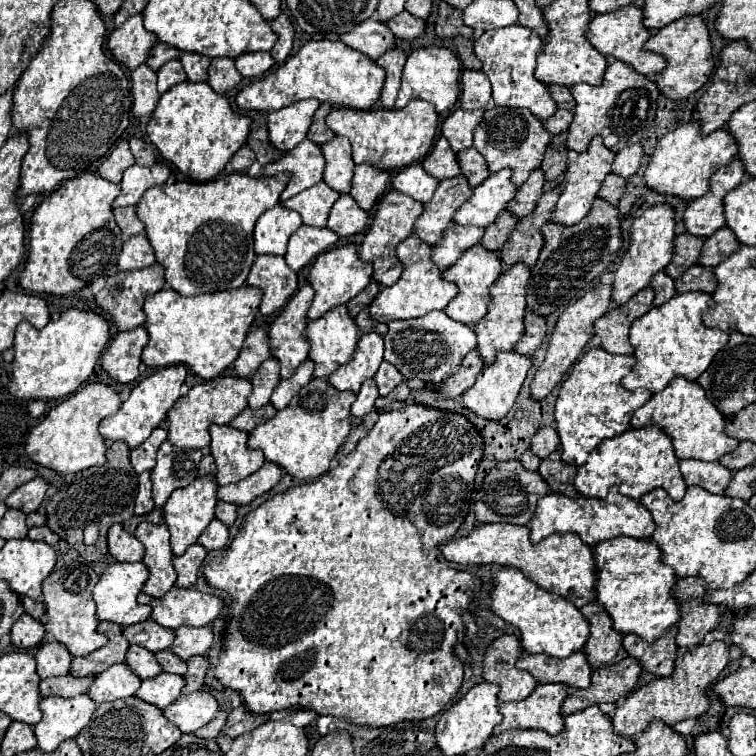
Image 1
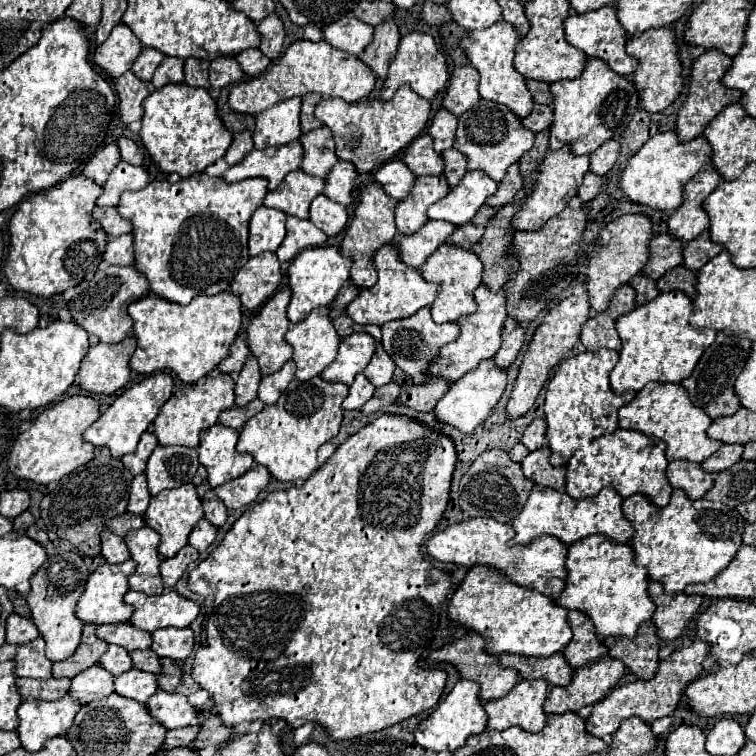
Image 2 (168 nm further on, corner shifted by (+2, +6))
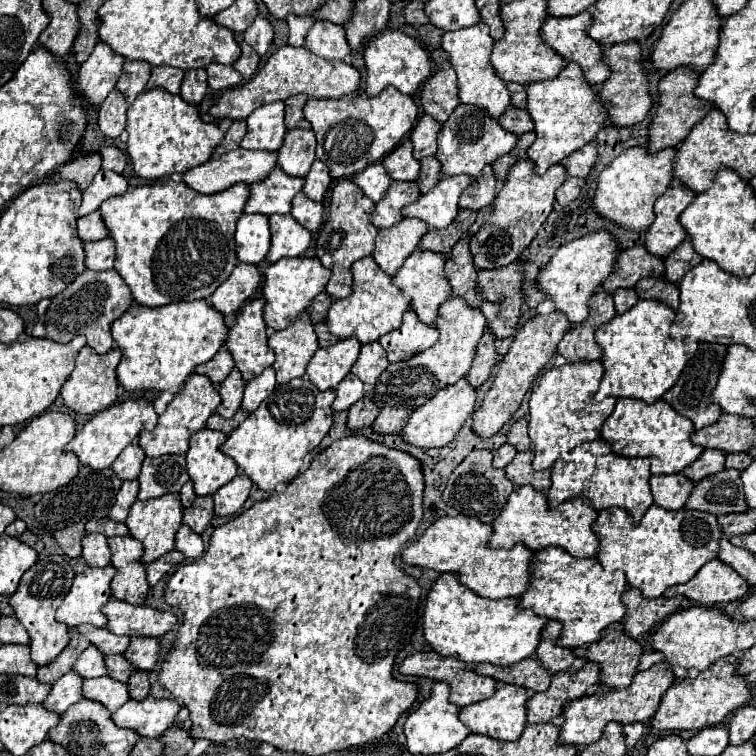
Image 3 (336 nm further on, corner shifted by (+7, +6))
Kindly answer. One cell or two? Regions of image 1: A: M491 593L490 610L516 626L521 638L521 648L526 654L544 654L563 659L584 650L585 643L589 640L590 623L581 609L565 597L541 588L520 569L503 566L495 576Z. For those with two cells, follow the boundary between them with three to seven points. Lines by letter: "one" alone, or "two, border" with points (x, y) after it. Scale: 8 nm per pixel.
A: one

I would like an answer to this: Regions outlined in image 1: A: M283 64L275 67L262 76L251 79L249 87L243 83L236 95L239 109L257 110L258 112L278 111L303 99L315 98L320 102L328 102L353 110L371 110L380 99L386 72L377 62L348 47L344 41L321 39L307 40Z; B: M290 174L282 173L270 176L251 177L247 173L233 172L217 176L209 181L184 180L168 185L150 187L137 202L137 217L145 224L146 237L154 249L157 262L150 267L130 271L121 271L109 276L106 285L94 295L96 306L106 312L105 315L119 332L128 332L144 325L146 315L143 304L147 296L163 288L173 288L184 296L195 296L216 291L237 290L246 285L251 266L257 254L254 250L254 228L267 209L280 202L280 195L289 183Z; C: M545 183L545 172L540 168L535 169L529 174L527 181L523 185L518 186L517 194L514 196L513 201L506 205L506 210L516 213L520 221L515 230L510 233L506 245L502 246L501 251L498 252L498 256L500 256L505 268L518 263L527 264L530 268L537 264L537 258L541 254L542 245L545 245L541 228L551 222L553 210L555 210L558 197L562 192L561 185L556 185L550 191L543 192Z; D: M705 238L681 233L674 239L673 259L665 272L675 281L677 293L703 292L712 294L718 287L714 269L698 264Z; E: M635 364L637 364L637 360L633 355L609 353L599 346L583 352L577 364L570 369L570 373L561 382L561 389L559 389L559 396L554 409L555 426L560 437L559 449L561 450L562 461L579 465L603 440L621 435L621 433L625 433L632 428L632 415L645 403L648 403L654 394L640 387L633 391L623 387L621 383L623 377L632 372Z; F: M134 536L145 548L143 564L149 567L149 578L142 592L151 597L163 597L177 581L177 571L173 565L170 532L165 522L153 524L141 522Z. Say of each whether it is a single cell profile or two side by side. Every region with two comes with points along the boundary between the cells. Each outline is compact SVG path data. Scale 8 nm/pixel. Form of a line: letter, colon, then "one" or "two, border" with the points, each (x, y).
A: one
B: two, border (157, 261), (163, 269), (164, 281), (167, 286)
C: two, border (543, 192), (532, 212), (520, 218)
D: two, border (697, 264), (689, 266), (674, 280)
E: one
F: one

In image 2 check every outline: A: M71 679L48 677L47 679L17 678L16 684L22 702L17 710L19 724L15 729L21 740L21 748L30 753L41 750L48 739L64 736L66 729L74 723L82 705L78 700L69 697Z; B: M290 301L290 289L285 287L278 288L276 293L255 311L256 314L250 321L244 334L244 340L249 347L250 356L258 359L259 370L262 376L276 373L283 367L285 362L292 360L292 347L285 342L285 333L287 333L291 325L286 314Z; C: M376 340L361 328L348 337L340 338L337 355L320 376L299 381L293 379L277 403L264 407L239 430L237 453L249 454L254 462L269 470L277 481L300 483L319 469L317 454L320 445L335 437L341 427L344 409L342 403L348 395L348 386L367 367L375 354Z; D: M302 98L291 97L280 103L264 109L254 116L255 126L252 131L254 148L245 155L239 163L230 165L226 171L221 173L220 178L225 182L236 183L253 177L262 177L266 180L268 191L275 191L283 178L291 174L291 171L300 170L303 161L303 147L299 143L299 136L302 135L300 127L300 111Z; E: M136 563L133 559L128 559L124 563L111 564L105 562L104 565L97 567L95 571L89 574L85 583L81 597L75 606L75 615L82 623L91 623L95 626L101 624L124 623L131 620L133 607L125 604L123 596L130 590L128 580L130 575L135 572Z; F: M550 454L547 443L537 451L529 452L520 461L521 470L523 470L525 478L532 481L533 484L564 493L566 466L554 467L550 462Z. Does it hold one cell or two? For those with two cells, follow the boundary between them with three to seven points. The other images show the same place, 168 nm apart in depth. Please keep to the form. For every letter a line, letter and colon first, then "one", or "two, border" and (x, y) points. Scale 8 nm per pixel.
A: two, border (67, 694), (55, 700), (22, 700)
B: one
C: two, border (319, 376), (331, 382), (343, 382), (347, 386)
D: two, border (297, 141), (292, 140), (275, 147), (271, 145), (261, 149), (254, 148)
E: one
F: one

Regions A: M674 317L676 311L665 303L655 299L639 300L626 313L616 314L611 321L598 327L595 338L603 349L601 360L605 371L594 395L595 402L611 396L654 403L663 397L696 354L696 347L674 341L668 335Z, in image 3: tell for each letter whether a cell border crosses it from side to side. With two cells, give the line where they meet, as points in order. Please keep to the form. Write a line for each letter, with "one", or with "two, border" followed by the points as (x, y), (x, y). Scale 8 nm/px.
A: one

